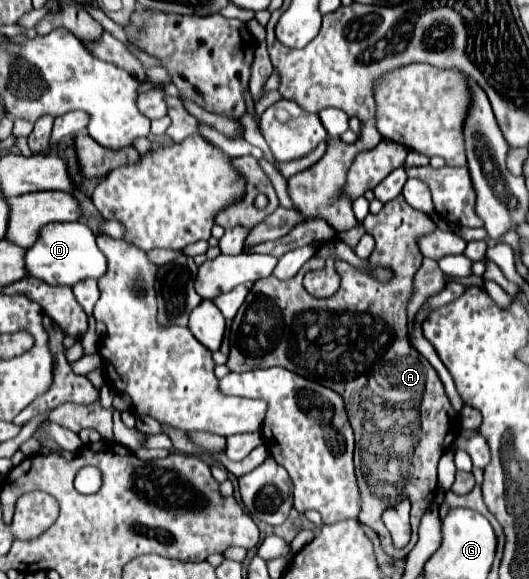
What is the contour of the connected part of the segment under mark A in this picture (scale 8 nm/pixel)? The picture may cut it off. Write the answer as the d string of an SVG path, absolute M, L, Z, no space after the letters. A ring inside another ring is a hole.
M403 194L387 202L379 214L369 214L365 218L365 228L371 228L371 236L375 238L375 250L369 257L373 266L389 268L393 272L393 280L389 284L381 284L373 280L369 274L363 274L349 266L345 260L335 260L337 272L341 276L341 288L337 294L329 298L315 298L307 294L303 288L303 276L309 271L323 268L323 258L313 258L297 272L297 276L289 280L277 278L261 278L253 284L247 294L241 310L237 312L231 324L231 350L227 368L231 372L247 372L255 368L271 368L281 366L303 378L315 380L335 392L339 392L345 400L345 408L349 414L349 422L355 430L355 456L357 456L357 482L361 492L361 512L359 522L373 528L383 544L383 550L393 558L405 558L417 542L417 528L423 512L437 492L437 462L441 454L451 446L461 430L459 414L451 408L445 388L435 372L435 368L421 358L421 354L409 344L407 338L407 302L413 290L413 276L421 266L421 252L417 240L423 234L431 234L437 226L433 220L411 208ZM403 500L411 500L411 528L413 536L405 548L395 548L391 542L391 534L383 524L383 512L387 506L395 506Z

